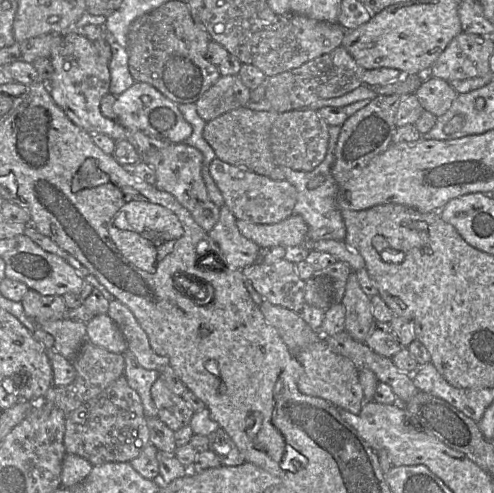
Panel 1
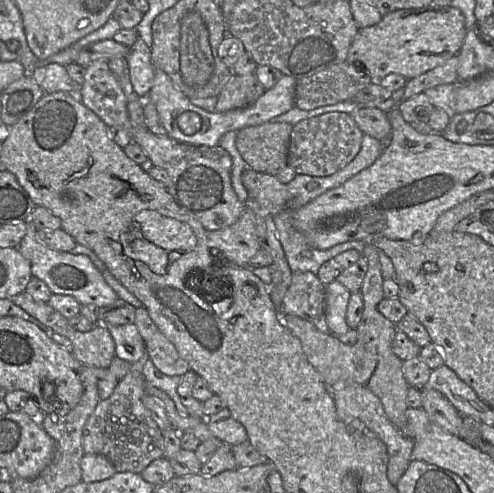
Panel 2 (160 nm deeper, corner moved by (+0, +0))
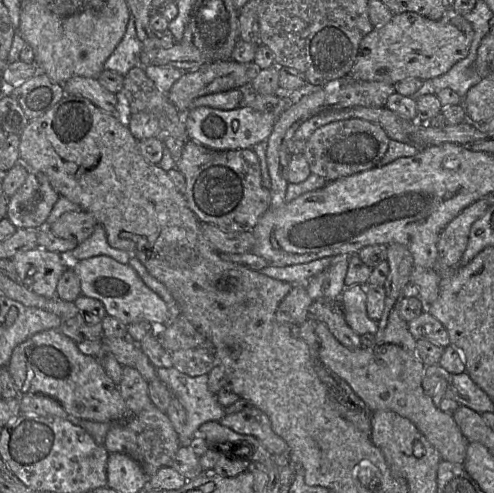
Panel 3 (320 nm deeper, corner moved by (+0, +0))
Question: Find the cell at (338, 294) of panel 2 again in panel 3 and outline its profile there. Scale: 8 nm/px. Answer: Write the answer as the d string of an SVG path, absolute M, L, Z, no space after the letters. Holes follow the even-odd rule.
M356 285L344 289L339 301L346 323L360 336L378 330L378 322L367 314L366 302L366 287Z

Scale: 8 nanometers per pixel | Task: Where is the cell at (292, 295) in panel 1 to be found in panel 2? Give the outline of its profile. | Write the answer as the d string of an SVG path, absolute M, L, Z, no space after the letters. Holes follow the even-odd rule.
M312 272L293 273L282 300L282 312L303 318L322 332L330 332L325 315L325 288Z

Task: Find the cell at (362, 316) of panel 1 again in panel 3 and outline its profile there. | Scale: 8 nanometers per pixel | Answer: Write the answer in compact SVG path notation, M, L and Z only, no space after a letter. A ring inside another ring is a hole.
M401 244L387 245L389 273L383 285L385 306L374 334L375 344L368 348L350 349L341 344L326 324L318 322L315 332L319 339L318 358L322 364L345 380L372 411L390 410L412 422L438 450L441 459L462 465L469 440L463 435L451 413L440 410L435 401L423 390L425 365L416 353L416 339L400 314L403 288L410 283L415 266L408 248Z

